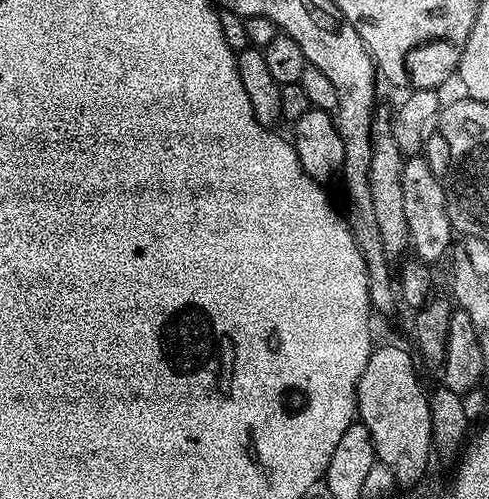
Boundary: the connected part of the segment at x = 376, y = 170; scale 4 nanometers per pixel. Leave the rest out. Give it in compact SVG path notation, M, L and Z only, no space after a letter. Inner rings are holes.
M379 116L371 122L369 196L373 199L373 212L377 219L377 228L381 231L383 252L388 258L395 259L399 256L402 258L408 252L411 240L409 239L409 222L405 220L405 194L401 192L401 171L405 158L397 147L397 139L393 139L391 124L388 118L386 120Z

